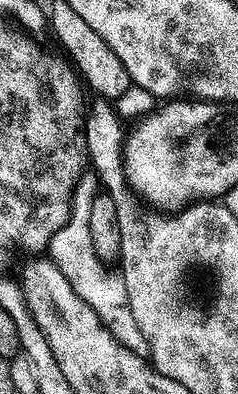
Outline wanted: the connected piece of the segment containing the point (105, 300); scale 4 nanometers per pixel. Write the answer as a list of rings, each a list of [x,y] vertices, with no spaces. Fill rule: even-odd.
[[[77,220],[65,225],[53,236],[47,250],[48,260],[60,269],[61,274],[70,281],[73,289],[84,299],[86,305],[91,306],[97,312],[97,318],[105,324],[109,334],[120,345],[127,347],[135,355],[148,358],[147,341],[143,339],[143,333],[139,331],[139,327],[135,323],[135,315],[131,315],[125,282],[121,280],[120,276],[113,275],[111,277],[101,270],[104,268],[94,255],[90,231],[84,220]]]

